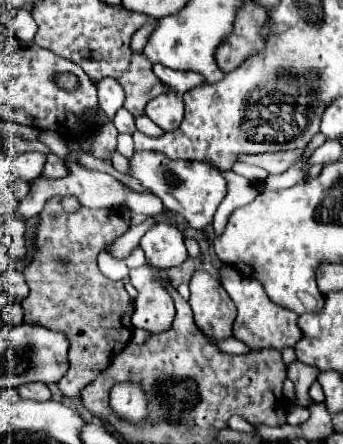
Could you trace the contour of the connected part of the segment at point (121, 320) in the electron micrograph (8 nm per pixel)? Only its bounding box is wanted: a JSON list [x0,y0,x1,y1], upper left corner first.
[21,197,133,397]

